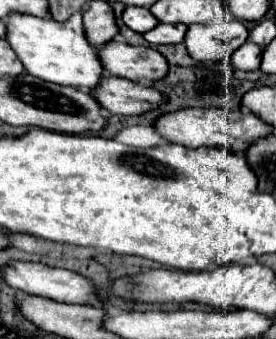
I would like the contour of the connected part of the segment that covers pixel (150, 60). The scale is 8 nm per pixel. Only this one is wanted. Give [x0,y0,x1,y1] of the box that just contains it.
[100,41,168,81]

